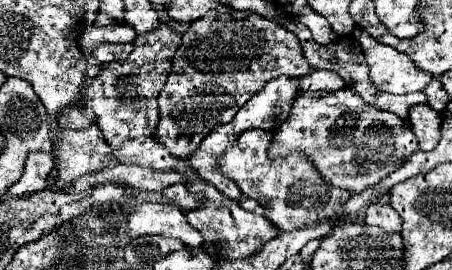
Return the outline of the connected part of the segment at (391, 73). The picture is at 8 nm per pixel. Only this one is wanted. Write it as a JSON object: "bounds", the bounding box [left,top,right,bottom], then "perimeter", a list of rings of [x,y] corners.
{"bounds":[353,28,433,94],"perimeter":[[[357,28],[353,36],[363,46],[371,82],[377,84],[379,90],[391,94],[409,94],[425,90],[425,86],[433,80],[433,76],[429,76],[429,72],[421,72],[409,60],[409,56],[397,52],[391,46],[375,42],[367,32],[361,32]]]}

